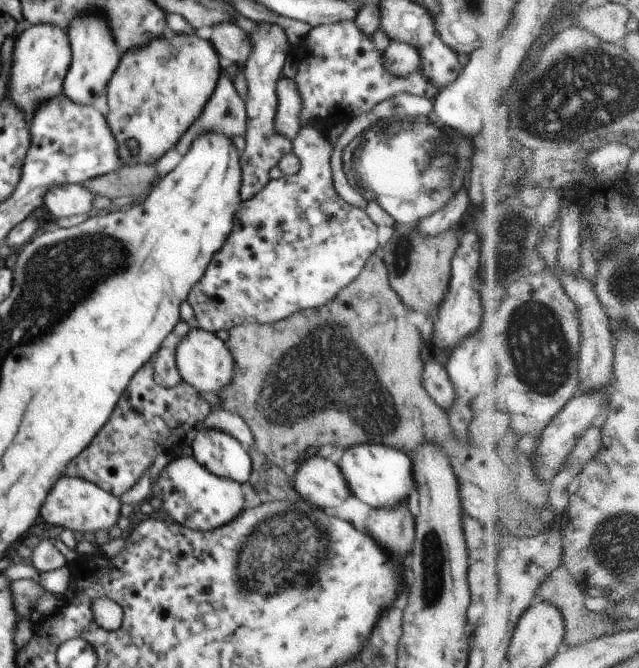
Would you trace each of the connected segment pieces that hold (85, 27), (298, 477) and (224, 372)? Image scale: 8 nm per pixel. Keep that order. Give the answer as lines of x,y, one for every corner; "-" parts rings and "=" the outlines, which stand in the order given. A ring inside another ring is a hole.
82,14
78,16
68,30
71,46
71,63
68,67
62,92
68,97
68,100
78,104
92,105
96,98
106,96
106,86
110,78
118,68
119,59
116,52
116,44
110,38
110,30
104,20
92,16
92,14
=
313,455
304,459
291,474
292,482
299,496
306,498
306,503
318,508
336,508
346,498
351,496
351,490
347,485
346,479
340,470
340,467
330,459
320,455
=
199,325
191,326
189,332
180,339
175,350
175,361
178,372
184,382
191,384
199,392
214,392
220,394
221,390
232,384
235,362
231,352
215,333
208,332

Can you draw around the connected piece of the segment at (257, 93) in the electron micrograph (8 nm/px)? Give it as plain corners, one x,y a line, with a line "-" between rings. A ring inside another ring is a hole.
262,22
258,26
256,34
250,34
250,40
254,44
254,48
252,48
252,54
246,64
246,78
248,78
250,94
248,94
248,104
246,104
246,110
248,110
246,148
240,157
242,163
240,196
242,201
254,198
268,184
270,170
285,154
292,153
291,141
280,136
273,127
278,102
274,86
282,74
282,66
288,56
288,40
278,26
266,24
266,22

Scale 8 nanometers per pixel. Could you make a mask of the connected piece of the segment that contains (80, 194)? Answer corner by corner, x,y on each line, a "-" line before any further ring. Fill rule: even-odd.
79,184
52,187
44,199
53,220
62,216
76,216
89,213
93,208
95,194

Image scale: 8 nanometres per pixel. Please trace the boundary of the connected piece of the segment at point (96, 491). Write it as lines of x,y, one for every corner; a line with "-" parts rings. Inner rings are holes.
62,476
58,484
52,488
48,498
42,504
42,518
48,524
63,526
72,532
96,532
97,530
109,531
117,524
120,514
119,497
110,494
107,490
96,486
93,482
74,477

